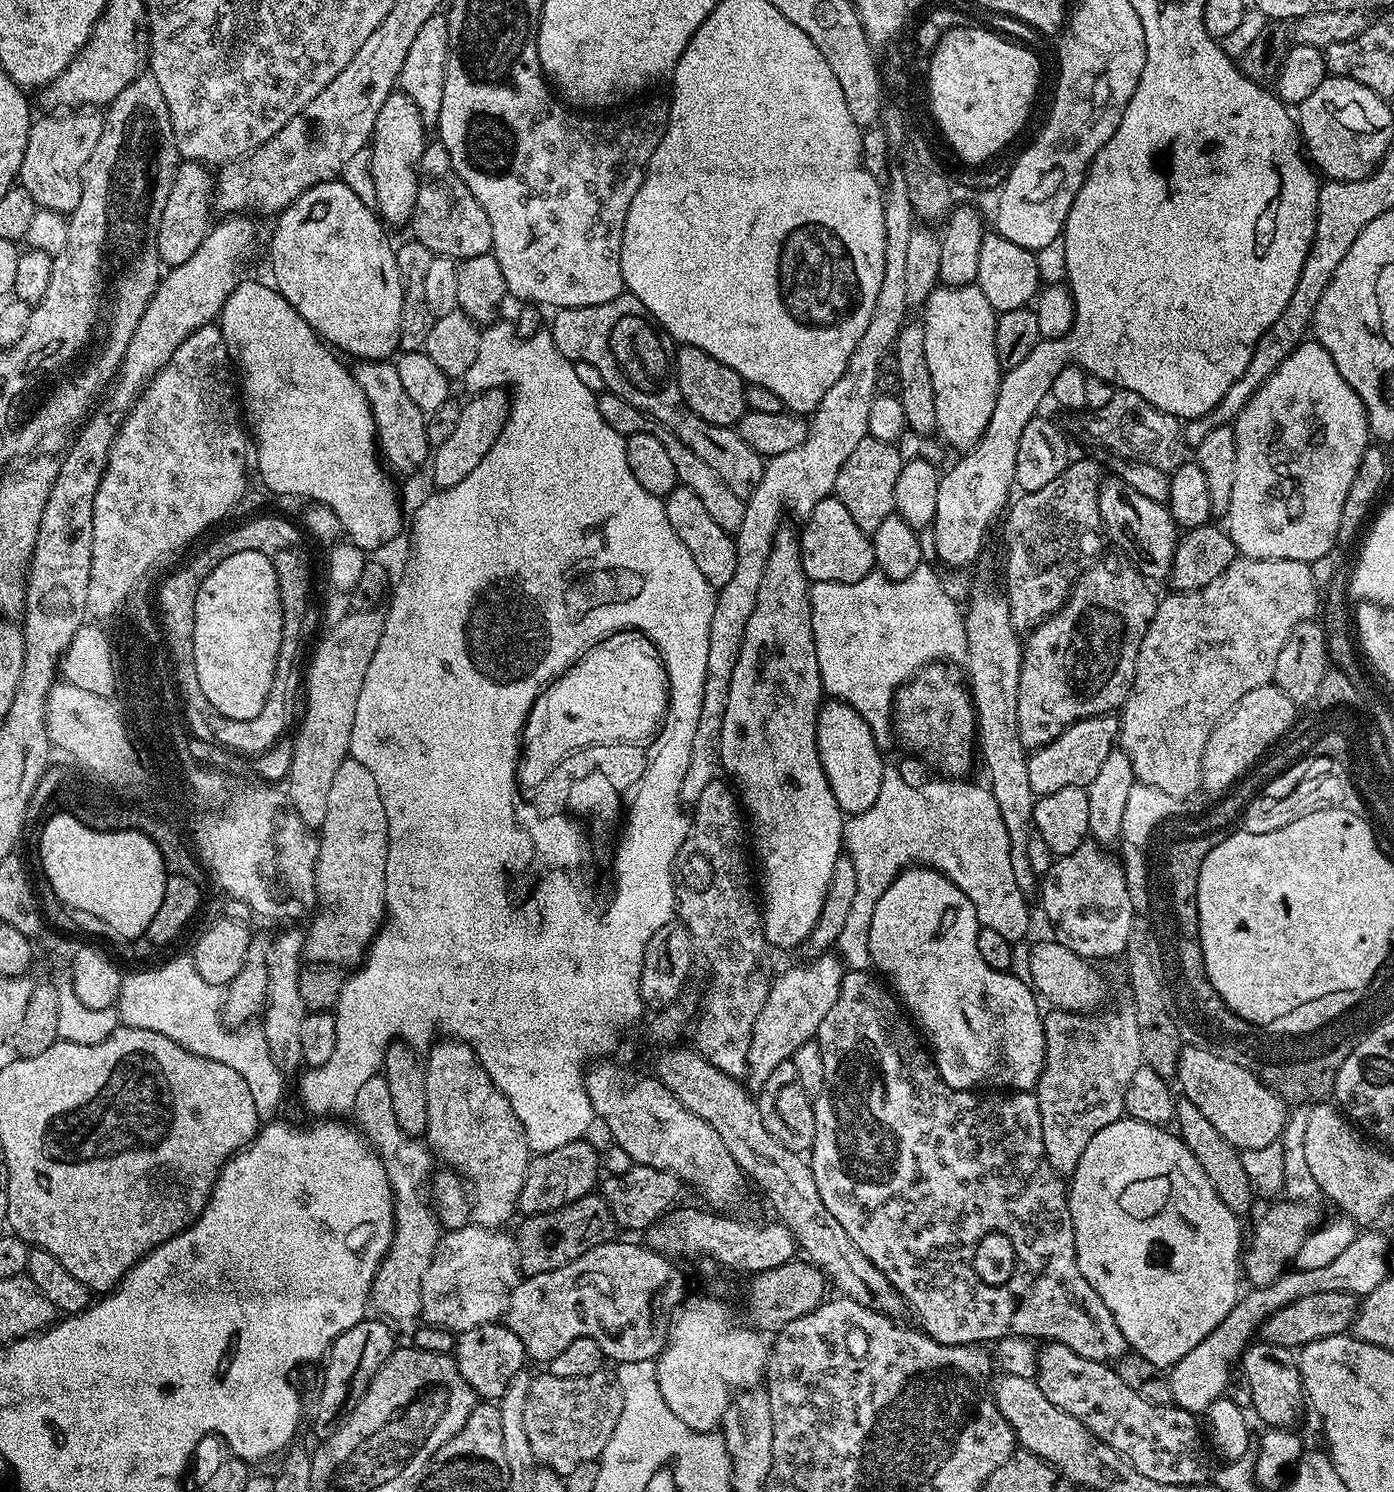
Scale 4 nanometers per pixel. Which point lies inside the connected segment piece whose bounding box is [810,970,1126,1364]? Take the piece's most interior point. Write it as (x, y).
(917, 1172)

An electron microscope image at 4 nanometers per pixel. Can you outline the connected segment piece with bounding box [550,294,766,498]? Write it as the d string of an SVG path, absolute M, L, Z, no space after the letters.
M621 294L610 302L585 308L562 308L550 325L554 346L568 360L590 362L605 379L605 389L638 406L650 418L662 422L666 430L678 434L702 462L708 463L726 481L734 494L745 498L754 494L766 463L765 457L742 442L735 427L718 426L698 418L682 398L678 390L678 378L674 363L674 341L669 332L657 324L654 314L631 294Z

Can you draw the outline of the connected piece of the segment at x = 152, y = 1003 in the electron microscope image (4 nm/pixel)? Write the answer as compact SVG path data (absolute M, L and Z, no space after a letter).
M191 955L176 956L162 964L132 970L129 976L127 973L121 979L120 996L115 1002L119 1019L130 1028L166 1034L166 1038L178 1042L178 1046L202 1058L210 1058L214 1062L230 1066L230 1070L244 1072L244 1040L236 1033L239 1031L230 1030L221 1015L221 989L210 986L210 982L203 980Z

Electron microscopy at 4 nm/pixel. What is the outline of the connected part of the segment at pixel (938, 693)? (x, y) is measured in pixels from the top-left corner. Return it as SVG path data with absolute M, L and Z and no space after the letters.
M948 662L928 664L920 669L906 684L896 689L892 700L892 726L894 736L900 739L905 753L919 756L925 764L936 768L941 777L964 778L972 768L972 752L978 748L978 729L976 727L976 707L972 705L972 693L969 685L955 672L953 665Z

